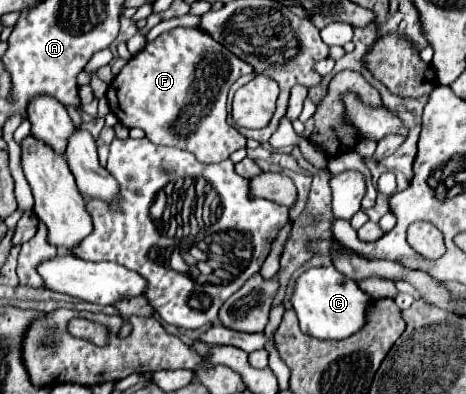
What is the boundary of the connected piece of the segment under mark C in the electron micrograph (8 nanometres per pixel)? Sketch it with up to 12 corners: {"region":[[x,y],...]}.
{"region":[[333,266],[311,268],[291,304],[301,330],[343,340],[367,324],[371,296]]}

